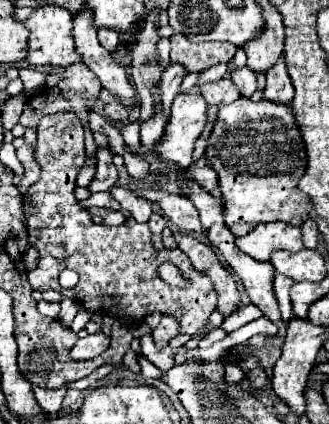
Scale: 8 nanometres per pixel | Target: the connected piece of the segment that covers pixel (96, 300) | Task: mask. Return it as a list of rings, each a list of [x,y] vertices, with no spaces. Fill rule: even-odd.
[[[54,113],[54,115],[44,115],[38,125],[38,139],[36,139],[36,161],[40,165],[40,179],[30,187],[30,191],[24,195],[24,215],[26,215],[26,227],[28,227],[28,241],[30,245],[38,249],[38,265],[28,273],[28,281],[32,289],[36,291],[48,291],[54,289],[62,293],[64,297],[74,299],[80,303],[86,311],[92,313],[122,313],[122,321],[126,325],[140,325],[148,315],[152,313],[162,313],[170,315],[178,321],[180,325],[180,335],[194,335],[198,333],[206,323],[210,313],[216,309],[216,291],[208,275],[194,271],[188,255],[180,249],[156,249],[152,243],[152,231],[146,223],[136,223],[132,227],[128,225],[98,225],[90,217],[90,213],[84,207],[80,207],[80,201],[74,197],[74,187],[76,187],[76,177],[84,165],[84,141],[82,141],[82,123],[74,113]],[[160,259],[170,259],[174,261],[182,273],[190,277],[190,287],[186,289],[172,289],[158,277],[158,263]],[[64,269],[74,269],[80,275],[80,281],[74,289],[66,291],[58,285],[58,275]]]

